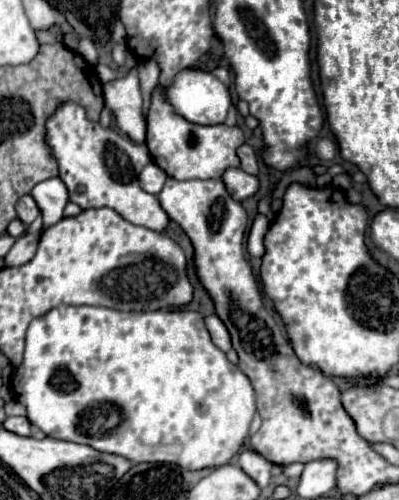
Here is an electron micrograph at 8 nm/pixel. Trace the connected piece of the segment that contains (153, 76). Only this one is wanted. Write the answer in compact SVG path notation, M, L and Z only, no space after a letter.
M146 62L146 64L140 64L140 86L142 86L142 92L144 92L144 114L148 110L148 102L150 102L150 92L154 90L154 86L158 84L158 66L156 62Z

